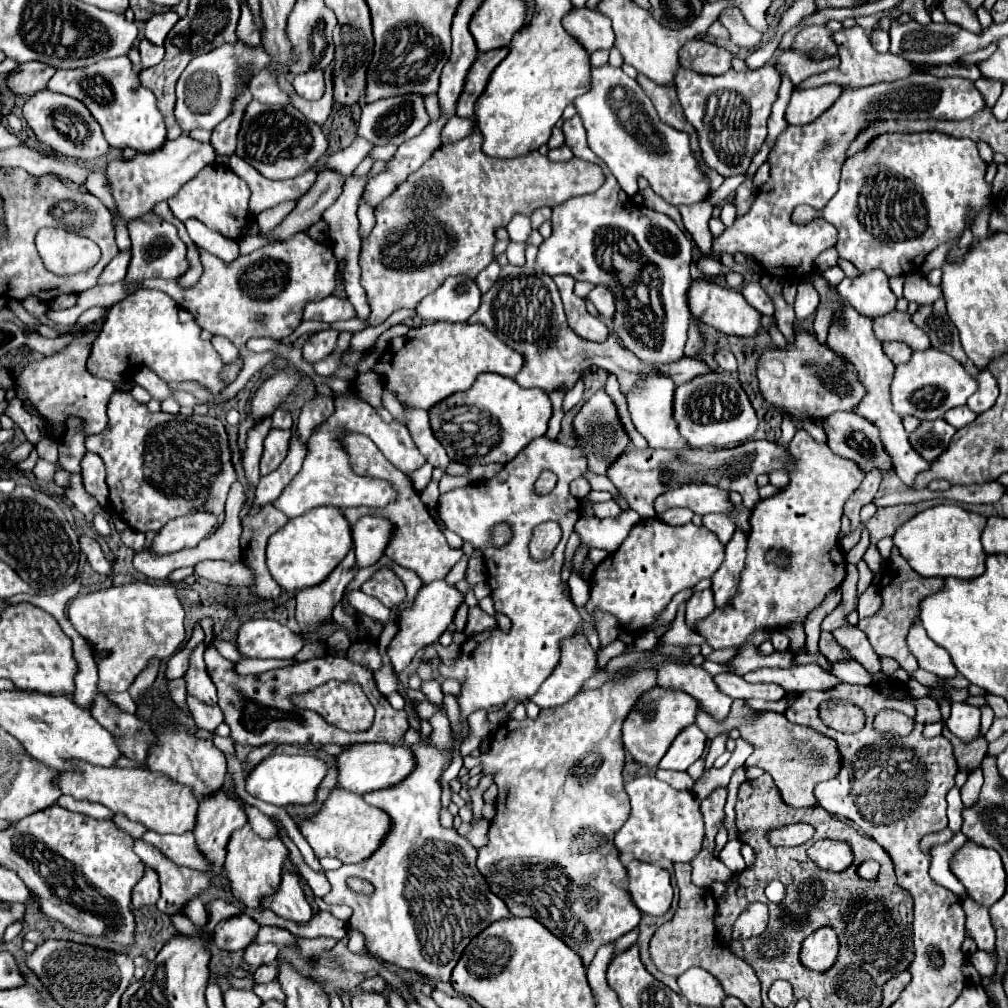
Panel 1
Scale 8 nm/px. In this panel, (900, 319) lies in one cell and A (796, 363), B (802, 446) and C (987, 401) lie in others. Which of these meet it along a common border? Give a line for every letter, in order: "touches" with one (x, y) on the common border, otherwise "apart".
A: apart
B: apart
C: apart

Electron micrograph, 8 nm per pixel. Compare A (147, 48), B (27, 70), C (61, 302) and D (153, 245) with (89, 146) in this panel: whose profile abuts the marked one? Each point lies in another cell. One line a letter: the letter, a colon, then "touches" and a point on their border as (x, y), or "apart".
A: apart
B: touches (35, 93)
C: apart
D: apart

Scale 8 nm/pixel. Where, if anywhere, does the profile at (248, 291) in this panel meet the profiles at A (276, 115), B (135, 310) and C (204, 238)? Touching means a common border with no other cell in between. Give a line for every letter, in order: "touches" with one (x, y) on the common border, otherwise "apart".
A: apart
B: touches (162, 291)
C: touches (218, 257)

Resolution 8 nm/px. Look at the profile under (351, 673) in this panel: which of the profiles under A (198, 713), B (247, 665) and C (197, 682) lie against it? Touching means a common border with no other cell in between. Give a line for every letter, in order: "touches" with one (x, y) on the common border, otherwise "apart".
A: touches (221, 712)
B: touches (263, 671)
C: touches (210, 676)

